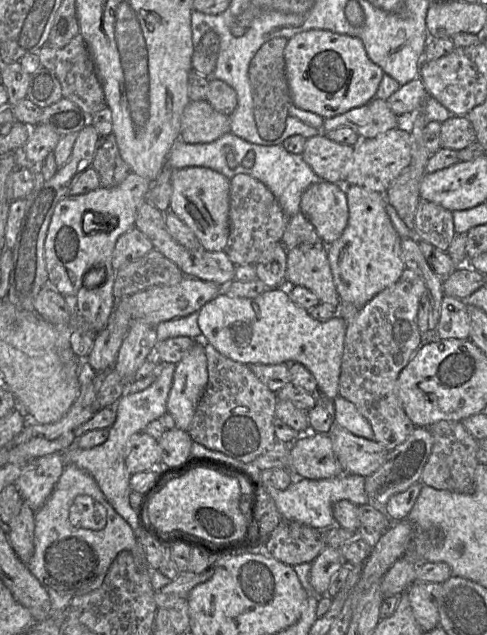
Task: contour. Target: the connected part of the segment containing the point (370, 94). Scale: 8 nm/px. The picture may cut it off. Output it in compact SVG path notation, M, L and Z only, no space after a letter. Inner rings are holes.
M311 29L288 39L284 49L286 77L292 104L322 116L324 119L361 107L376 97L384 72L368 57L363 42L349 35L329 30Z

